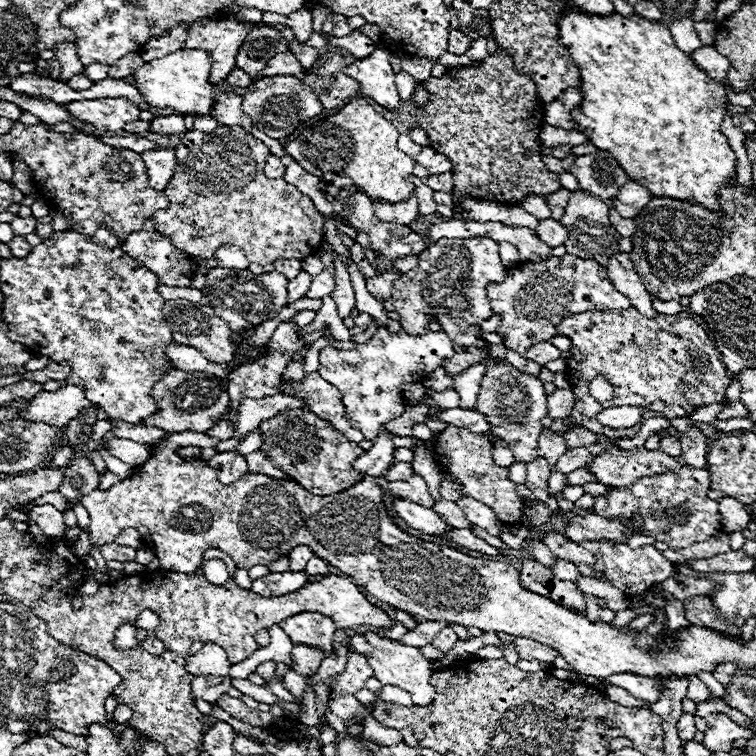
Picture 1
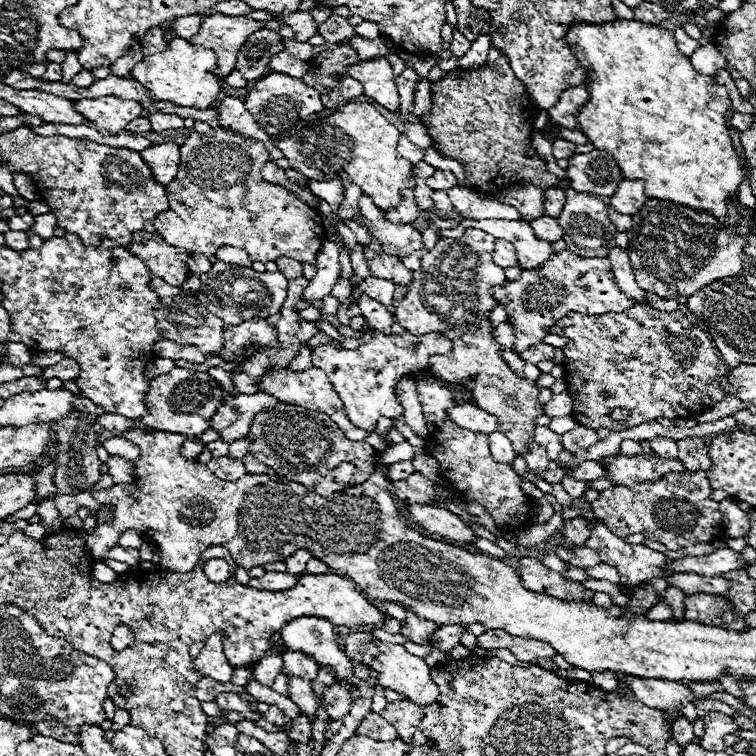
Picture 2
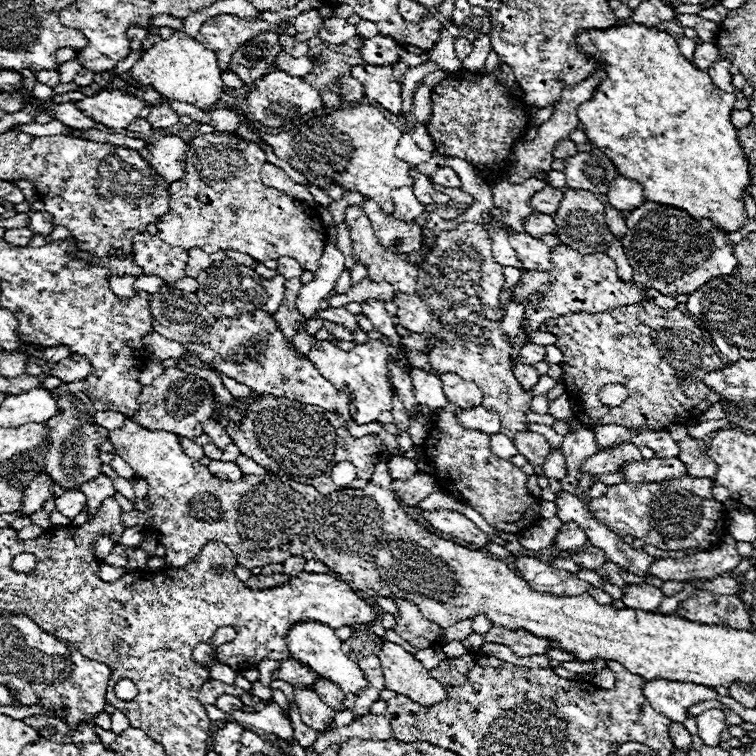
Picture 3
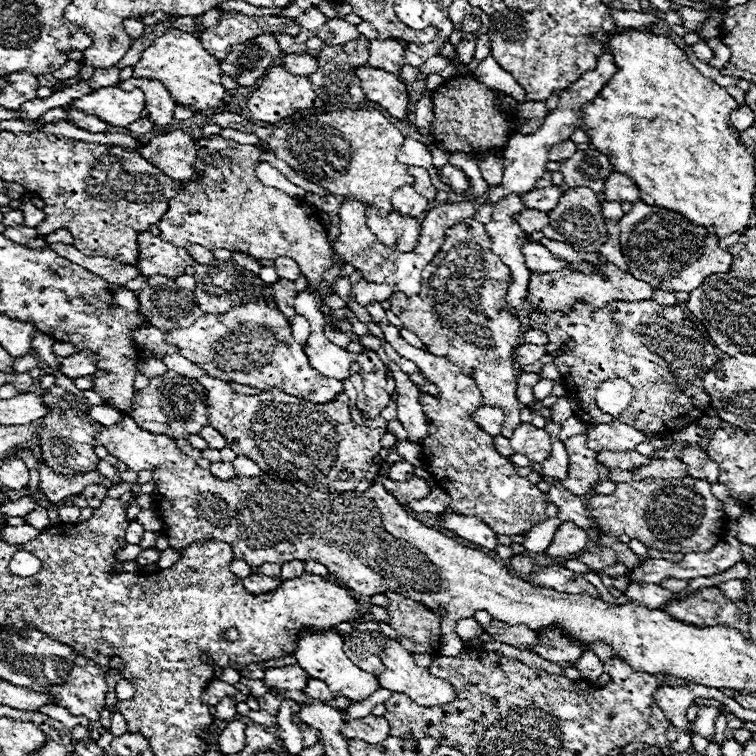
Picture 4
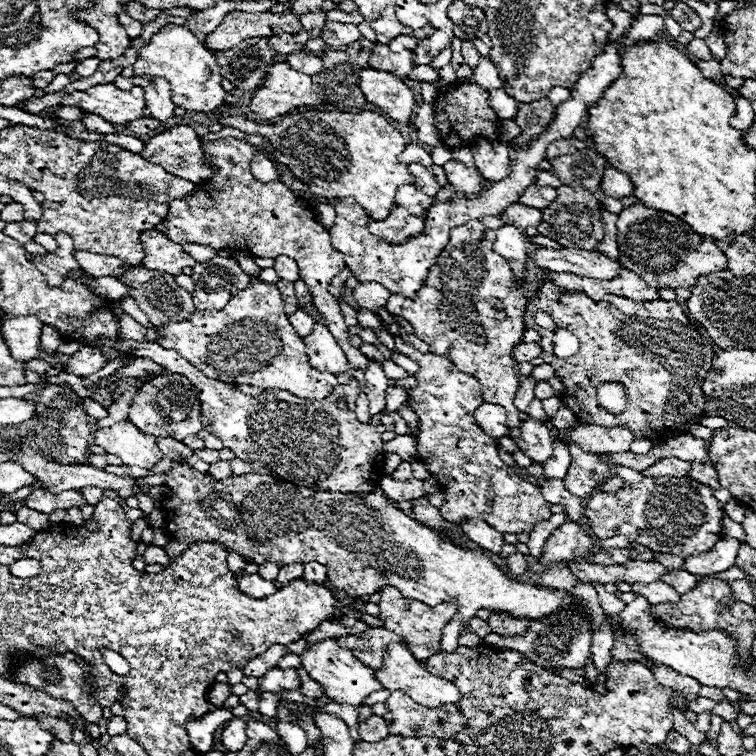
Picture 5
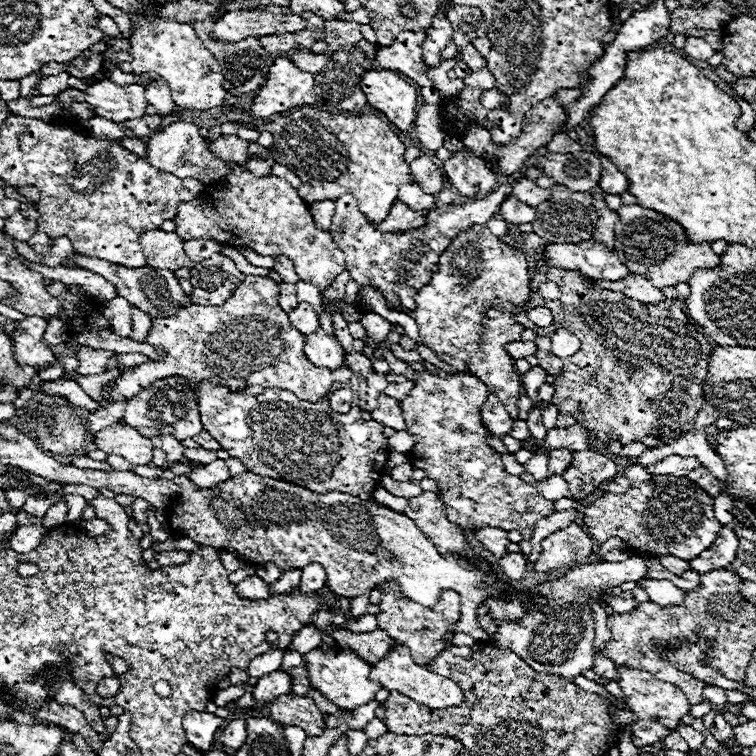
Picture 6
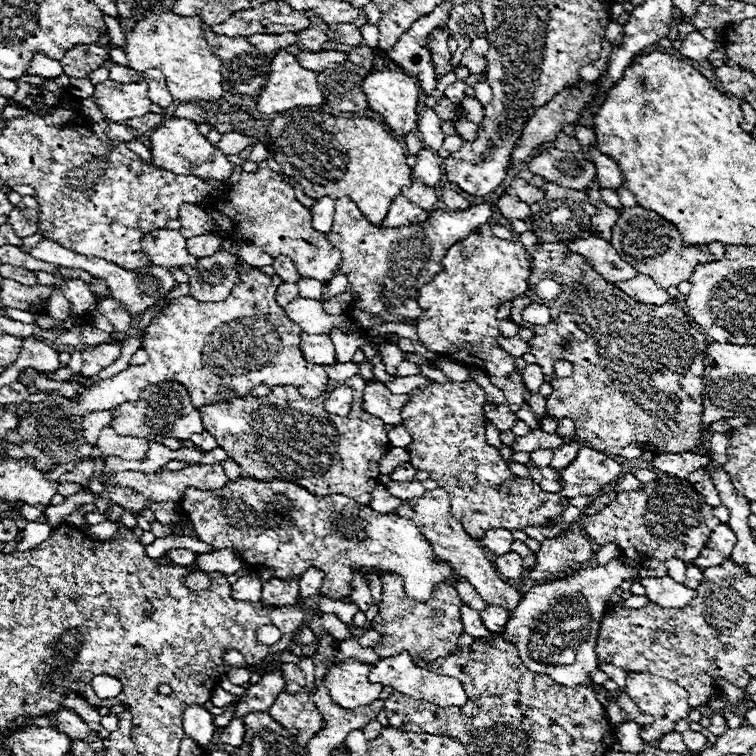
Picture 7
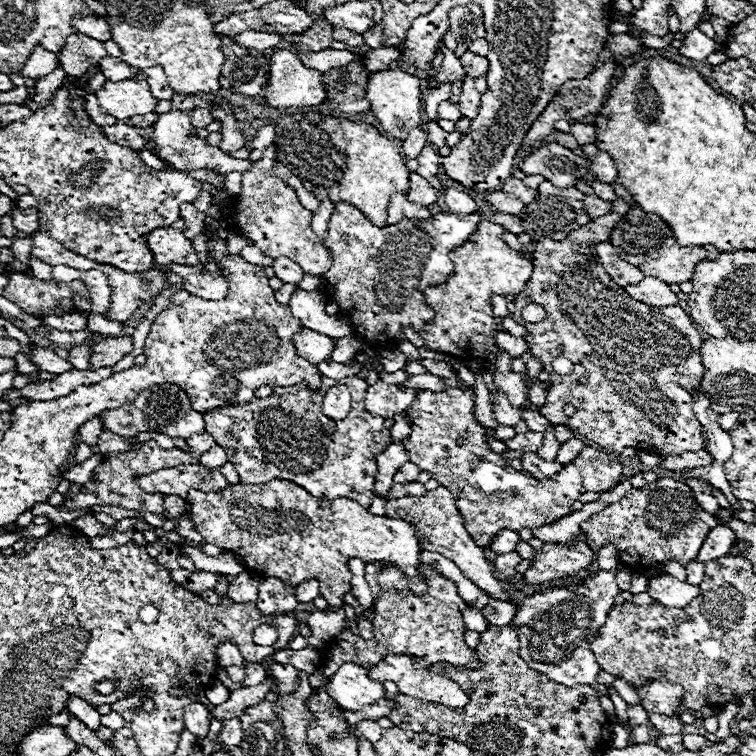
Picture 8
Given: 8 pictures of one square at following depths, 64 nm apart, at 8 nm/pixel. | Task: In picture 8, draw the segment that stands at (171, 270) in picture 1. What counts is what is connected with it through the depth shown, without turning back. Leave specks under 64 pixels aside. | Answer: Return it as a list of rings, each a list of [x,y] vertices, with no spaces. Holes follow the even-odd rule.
[[[176,228],[152,230],[148,238],[150,250],[154,250],[154,262],[158,266],[166,264],[198,264],[198,254],[192,242]]]

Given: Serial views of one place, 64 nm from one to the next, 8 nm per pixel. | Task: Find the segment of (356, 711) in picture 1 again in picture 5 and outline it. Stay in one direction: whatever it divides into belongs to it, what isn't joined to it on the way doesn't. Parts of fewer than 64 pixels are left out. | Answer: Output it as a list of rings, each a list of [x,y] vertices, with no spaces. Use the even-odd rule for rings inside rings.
[[[298,668],[298,674],[300,674],[300,688],[298,688],[298,692],[304,694],[306,698],[322,698],[322,694],[324,694],[322,688],[318,688],[312,682],[312,678],[308,676],[308,672],[304,668]]]

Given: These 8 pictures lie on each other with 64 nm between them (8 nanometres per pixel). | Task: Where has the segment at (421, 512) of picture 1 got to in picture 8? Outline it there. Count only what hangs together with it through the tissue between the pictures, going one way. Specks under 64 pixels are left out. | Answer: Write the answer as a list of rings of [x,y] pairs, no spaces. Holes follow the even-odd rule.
[[[502,530],[502,534],[498,532],[498,538],[494,538],[494,544],[490,546],[490,550],[494,554],[514,552],[520,542],[522,542],[522,538],[518,536],[518,532],[514,532],[514,530]]]

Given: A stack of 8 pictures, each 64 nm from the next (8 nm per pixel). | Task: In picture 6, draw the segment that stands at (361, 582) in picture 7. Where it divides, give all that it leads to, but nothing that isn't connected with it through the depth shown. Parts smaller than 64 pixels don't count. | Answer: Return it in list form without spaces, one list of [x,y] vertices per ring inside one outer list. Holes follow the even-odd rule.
[[[362,594],[362,596],[354,596],[350,600],[350,612],[352,616],[364,616],[366,614],[366,608],[368,608],[370,600],[368,600],[368,594]]]

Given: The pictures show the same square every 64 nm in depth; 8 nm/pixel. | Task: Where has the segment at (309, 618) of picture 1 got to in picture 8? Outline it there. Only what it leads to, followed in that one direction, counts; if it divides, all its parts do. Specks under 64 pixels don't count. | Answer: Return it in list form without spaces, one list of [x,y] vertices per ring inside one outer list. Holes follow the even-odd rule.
[[[346,662],[342,668],[338,668],[338,672],[330,678],[326,692],[340,708],[350,712],[374,704],[386,694],[382,682],[370,680],[368,672],[352,662]]]

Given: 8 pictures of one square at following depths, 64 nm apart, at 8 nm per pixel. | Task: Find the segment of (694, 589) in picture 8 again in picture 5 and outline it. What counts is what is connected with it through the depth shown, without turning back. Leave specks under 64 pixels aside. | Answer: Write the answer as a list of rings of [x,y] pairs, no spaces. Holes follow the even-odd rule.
[[[650,582],[650,584],[634,584],[632,592],[638,592],[648,598],[650,604],[672,604],[680,600],[680,594],[668,586],[666,582]]]

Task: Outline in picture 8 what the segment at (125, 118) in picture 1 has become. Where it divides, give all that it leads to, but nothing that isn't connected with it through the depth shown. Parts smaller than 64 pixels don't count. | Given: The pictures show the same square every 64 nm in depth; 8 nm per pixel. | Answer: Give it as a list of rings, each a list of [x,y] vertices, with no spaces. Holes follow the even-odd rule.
[[[140,78],[122,82],[106,80],[104,86],[96,92],[96,98],[100,110],[118,120],[150,114],[158,106],[158,100],[152,96],[150,86]]]

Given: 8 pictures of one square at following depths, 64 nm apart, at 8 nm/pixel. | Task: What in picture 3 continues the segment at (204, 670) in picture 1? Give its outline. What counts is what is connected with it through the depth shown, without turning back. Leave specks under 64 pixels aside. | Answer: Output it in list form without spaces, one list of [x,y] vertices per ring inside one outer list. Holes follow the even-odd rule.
[[[231,626],[221,627],[216,630],[214,638],[212,638],[212,648],[214,646],[220,646],[224,642],[232,641],[236,636],[236,631]],[[216,662],[216,666],[210,666],[210,678],[212,678],[212,680],[226,682],[226,684],[234,684],[234,680],[236,680],[236,670],[232,670],[232,668],[226,666],[226,664]]]

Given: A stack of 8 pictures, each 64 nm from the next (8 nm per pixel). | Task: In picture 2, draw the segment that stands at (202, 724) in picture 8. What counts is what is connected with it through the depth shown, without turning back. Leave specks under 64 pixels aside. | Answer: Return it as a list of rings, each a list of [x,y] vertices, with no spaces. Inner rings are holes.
[[[222,692],[222,694],[218,694],[216,704],[218,704],[218,708],[224,710],[224,712],[236,710],[236,712],[240,712],[244,718],[250,718],[250,720],[258,720],[258,718],[260,718],[258,712],[252,712],[252,710],[248,708],[248,702],[246,702],[246,700],[242,700],[238,694],[232,694],[232,692]]]

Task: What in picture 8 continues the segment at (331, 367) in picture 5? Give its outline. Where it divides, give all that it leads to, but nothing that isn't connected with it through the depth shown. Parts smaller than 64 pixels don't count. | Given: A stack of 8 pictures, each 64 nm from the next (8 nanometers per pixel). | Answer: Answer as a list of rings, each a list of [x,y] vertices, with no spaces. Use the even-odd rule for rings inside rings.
[[[302,328],[298,334],[294,334],[294,348],[300,358],[308,360],[310,364],[318,364],[328,360],[332,354],[332,340],[326,334]]]

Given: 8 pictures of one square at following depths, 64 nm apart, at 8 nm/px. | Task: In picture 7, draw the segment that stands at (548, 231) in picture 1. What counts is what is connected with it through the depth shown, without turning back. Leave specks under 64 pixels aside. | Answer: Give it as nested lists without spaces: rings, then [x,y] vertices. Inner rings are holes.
[[[502,194],[502,196],[498,196],[498,200],[496,200],[496,206],[498,206],[498,210],[500,210],[500,214],[504,216],[504,218],[516,218],[516,220],[526,220],[526,218],[530,218],[530,206],[526,204],[526,202],[522,202],[522,200],[518,200],[518,198],[514,198],[514,196],[510,196],[510,194]]]

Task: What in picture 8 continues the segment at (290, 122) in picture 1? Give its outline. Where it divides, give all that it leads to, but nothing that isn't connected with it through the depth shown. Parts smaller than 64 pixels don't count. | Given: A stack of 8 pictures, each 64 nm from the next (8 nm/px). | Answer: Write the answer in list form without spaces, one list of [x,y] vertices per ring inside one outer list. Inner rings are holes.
[[[276,50],[270,58],[270,82],[266,104],[270,106],[316,106],[326,98],[322,72],[306,68],[294,52]]]

